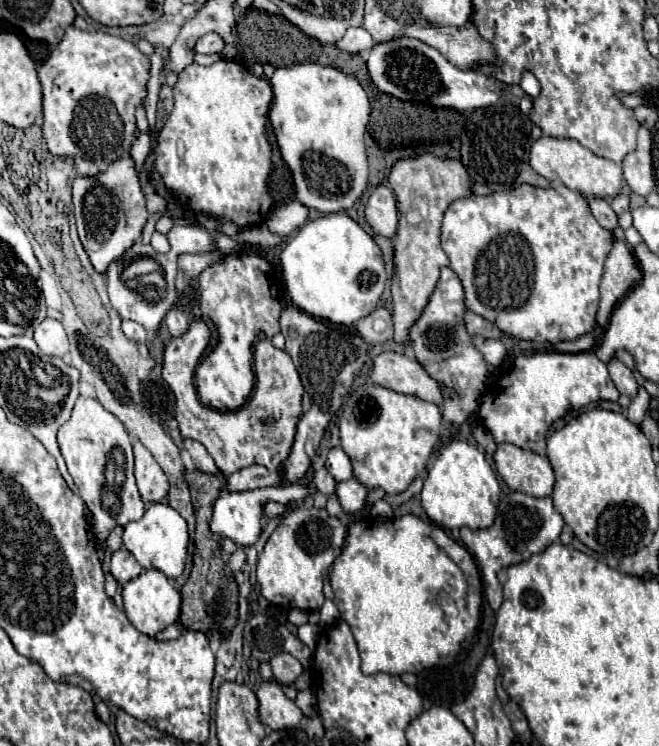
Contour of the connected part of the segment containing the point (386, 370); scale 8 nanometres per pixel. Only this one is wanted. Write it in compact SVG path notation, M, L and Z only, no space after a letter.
M386 350L372 358L368 382L396 390L400 394L418 396L438 406L442 404L438 382L432 380L416 360L392 350Z

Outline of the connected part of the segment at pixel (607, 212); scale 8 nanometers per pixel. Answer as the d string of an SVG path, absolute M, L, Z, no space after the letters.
M590 198L590 200L588 200L588 206L590 206L592 216L596 218L596 222L598 222L602 228L614 230L614 228L618 226L618 218L616 218L616 214L612 212L612 208L608 206L606 200L602 200L602 198Z

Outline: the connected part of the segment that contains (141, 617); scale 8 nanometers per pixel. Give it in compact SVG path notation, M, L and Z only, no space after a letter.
M144 570L136 580L130 580L122 586L122 600L124 600L124 614L128 616L130 624L148 636L162 632L170 624L178 620L180 614L180 594L172 586L172 582L158 570Z

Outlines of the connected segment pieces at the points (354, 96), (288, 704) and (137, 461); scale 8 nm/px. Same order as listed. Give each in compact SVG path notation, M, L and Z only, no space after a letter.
M312 62L296 64L290 68L278 68L270 78L270 84L274 100L268 118L276 132L276 142L282 152L282 158L292 172L296 200L306 208L318 210L322 214L352 208L368 186L368 158L364 148L364 132L370 118L370 104L366 92L354 76L348 76L332 66L320 66Z
M276 680L262 682L256 696L260 702L260 720L270 730L294 728L300 724L302 712L292 700L286 698L280 682L276 682Z
M134 442L134 476L136 486L146 504L166 502L168 498L168 480L162 468L156 464L152 454L140 444Z

